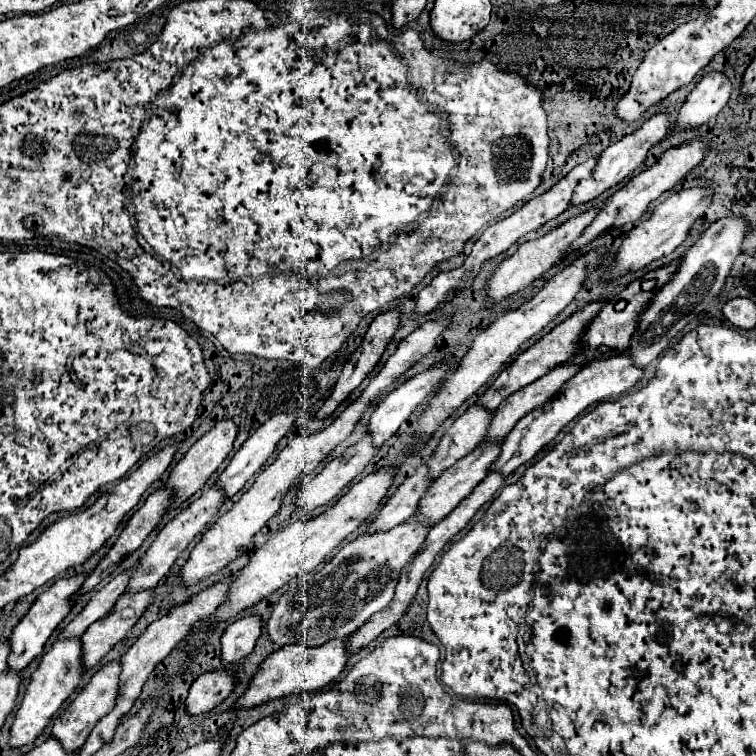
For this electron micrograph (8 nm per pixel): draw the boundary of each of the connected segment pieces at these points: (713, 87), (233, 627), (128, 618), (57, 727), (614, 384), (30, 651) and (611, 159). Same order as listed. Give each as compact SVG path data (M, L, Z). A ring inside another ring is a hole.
M724 71L706 73L678 111L678 123L694 127L710 121L728 103L730 93L732 83L728 83L728 75Z
M246 615L230 623L222 635L222 661L232 665L250 655L260 635L262 635L260 615Z
M144 589L140 593L124 593L118 597L114 609L94 621L82 635L84 647L84 663L86 667L94 667L118 641L122 641L128 631L142 617L146 607L152 603L154 589Z
M114 659L110 663L106 663L100 671L96 671L92 675L92 679L86 683L86 687L78 693L78 697L68 705L68 709L64 713L60 713L54 719L52 725L52 735L64 745L64 749L80 749L86 739L88 733L92 731L92 727L112 711L112 707L116 707L116 699L118 699L118 683L120 683L120 671L122 671L122 663L120 659Z
M620 353L620 355L612 355L608 359L594 359L594 361L586 363L560 389L560 393L556 393L556 399L552 399L552 403L544 403L544 407L530 411L524 419L520 419L520 423L516 423L516 427L508 433L508 437L502 445L502 455L496 461L496 465L492 465L492 469L502 471L502 475L514 473L522 463L530 461L546 443L550 443L580 411L584 411L586 407L590 407L596 401L614 399L614 397L624 395L642 377L644 377L644 371L634 365L634 359L630 353Z
M78 573L72 575L68 579L58 579L48 591L44 591L42 595L38 595L38 599L34 601L34 605L30 607L30 611L20 619L20 623L14 627L12 635L10 635L10 643L12 643L12 653L8 657L8 667L22 671L36 655L42 653L48 637L52 635L52 631L62 623L62 619L72 611L74 603L76 603L76 593L80 591L82 583L88 579L88 573Z
M660 111L660 113L652 115L650 119L646 119L634 133L630 133L630 135L622 137L620 141L616 141L614 145L610 145L610 147L600 155L598 165L596 165L592 177L590 177L590 179L582 179L582 181L578 183L576 195L574 195L574 199L572 199L572 205L580 205L580 203L592 201L592 199L598 197L602 191L614 187L614 185L620 183L624 177L628 177L630 173L634 173L636 167L646 159L650 147L654 147L656 143L660 143L660 141L666 137L668 127L670 127L670 117L668 117L668 113L662 113L662 111Z

